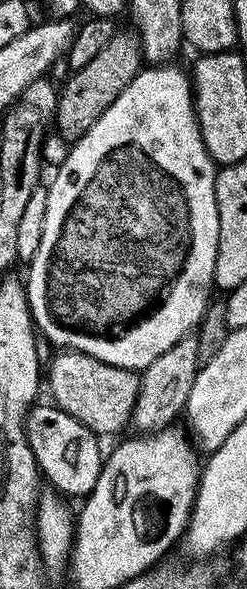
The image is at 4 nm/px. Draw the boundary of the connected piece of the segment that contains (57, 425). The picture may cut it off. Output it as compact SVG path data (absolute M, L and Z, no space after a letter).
M46 404L32 408L27 418L29 447L37 459L42 476L51 480L51 485L55 488L52 490L68 498L86 498L93 491L105 460L104 450L99 450L100 438L92 429L85 427L85 423L73 419L73 415L54 404Z

